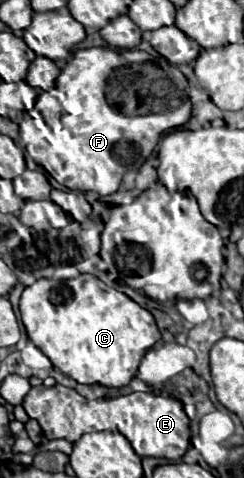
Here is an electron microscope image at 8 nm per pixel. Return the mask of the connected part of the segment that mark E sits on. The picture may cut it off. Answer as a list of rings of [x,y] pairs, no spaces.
[[[55,384],[51,388],[31,388],[23,400],[23,408],[29,418],[35,418],[39,422],[47,440],[63,438],[69,442],[77,442],[87,432],[117,430],[131,442],[133,450],[139,456],[155,456],[167,460],[181,460],[191,444],[189,418],[183,410],[183,404],[171,396],[165,398],[151,392],[131,392],[117,398],[85,400],[73,388]]]

